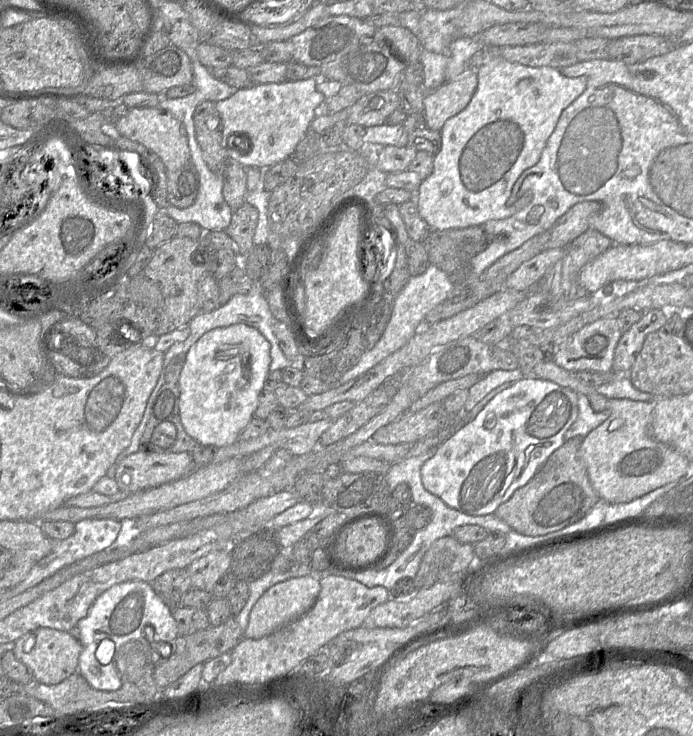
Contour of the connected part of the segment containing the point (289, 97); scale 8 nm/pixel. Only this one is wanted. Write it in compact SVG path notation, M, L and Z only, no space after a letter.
M317 79L250 84L237 89L229 98L216 102L222 123L222 147L236 147L235 139L231 137L235 133L245 133L250 138L251 148L244 155L227 149L228 156L245 168L264 169L293 158L296 146L309 131L326 100L316 88Z

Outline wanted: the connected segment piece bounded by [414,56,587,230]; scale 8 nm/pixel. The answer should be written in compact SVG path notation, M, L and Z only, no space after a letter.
M492 56L487 63L475 68L477 89L469 104L448 119L439 131L440 150L434 155L433 171L420 184L415 199L421 217L430 229L447 230L482 226L487 221L505 219L527 206L532 193L526 191L514 204L508 206L513 185L519 176L539 161L547 140L559 117L586 89L584 76L569 78L552 67L530 67L512 63L500 56Z

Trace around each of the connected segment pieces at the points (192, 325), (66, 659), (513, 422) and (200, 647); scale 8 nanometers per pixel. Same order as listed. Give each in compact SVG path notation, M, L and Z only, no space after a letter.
M254 283L253 289L251 289L249 293L236 293L227 303L220 305L217 309L211 312L199 313L190 321L188 325L190 332L192 331L193 333L195 331L195 333L200 333L198 338L194 341L197 342L205 333L212 329L225 327L236 323L246 323L249 326L255 327L269 341L271 345L271 362L269 372L283 370L295 363L295 361L291 361L288 357L286 357L280 347L280 340L275 332L275 318L273 317L269 307L267 298L265 296L265 291L259 283Z
M38 628L15 641L13 652L32 671L34 680L43 684L58 684L78 671L81 643L71 631Z
M524 377L512 387L495 396L476 416L438 446L433 457L421 468L424 488L449 507L469 515L494 513L497 507L524 486L544 465L550 455L561 447L565 433L578 416L578 394L552 381Z
M233 615L221 625L209 626L189 635L179 635L174 643L174 652L155 665L153 678L156 685L159 688L165 688L198 663L204 663L225 652L231 652L242 638L242 631Z

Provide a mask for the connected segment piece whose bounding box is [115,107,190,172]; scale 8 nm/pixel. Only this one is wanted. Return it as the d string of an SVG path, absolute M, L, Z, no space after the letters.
M158 107L131 108L129 113L121 117L115 128L120 135L144 145L154 152L164 164L168 172L174 172L190 162L188 137L182 123L170 113Z

